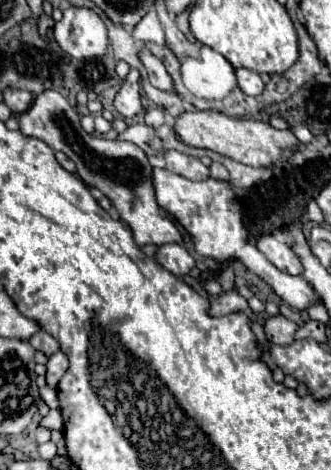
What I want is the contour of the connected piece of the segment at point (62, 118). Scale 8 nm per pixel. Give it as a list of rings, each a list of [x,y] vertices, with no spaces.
[[[57,91],[41,93],[33,105],[19,115],[21,133],[45,141],[53,151],[63,151],[69,159],[77,163],[77,175],[89,185],[103,191],[113,207],[119,211],[119,217],[131,227],[135,243],[143,245],[165,245],[165,243],[183,243],[183,235],[177,229],[175,221],[169,219],[155,201],[153,189],[153,167],[143,149],[129,141],[107,141],[85,133],[79,125],[79,115],[67,99]]]

